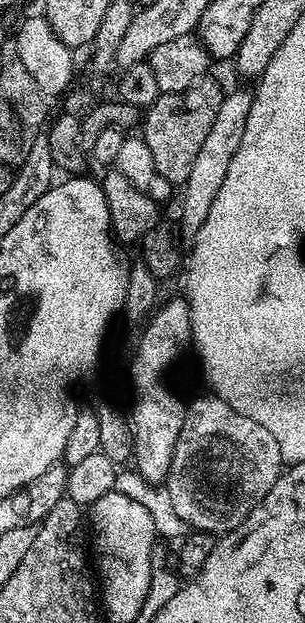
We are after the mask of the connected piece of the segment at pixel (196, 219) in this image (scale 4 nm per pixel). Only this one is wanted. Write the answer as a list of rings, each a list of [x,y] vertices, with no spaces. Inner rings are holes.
[[[236,90],[225,93],[222,105],[214,116],[213,125],[206,134],[206,139],[202,142],[202,147],[198,150],[198,155],[194,158],[194,164],[190,170],[190,176],[182,185],[182,200],[180,202],[180,228],[178,227],[179,237],[185,243],[193,242],[202,225],[206,222],[206,217],[213,208],[215,195],[218,194],[219,187],[222,186],[223,179],[230,168],[234,154],[241,146],[242,136],[245,133],[246,118],[250,114],[253,93],[251,91]]]

